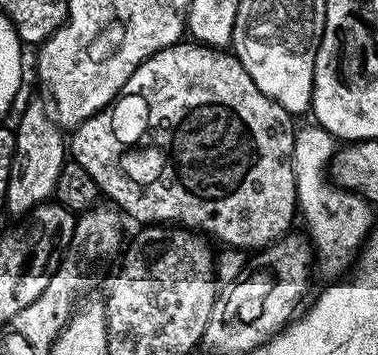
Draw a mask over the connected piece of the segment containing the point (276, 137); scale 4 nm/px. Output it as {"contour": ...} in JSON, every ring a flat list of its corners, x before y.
{"contour":[[179,41,171,47,165,47,157,51,152,57,148,57,128,77,128,81,122,86,122,92,118,94,112,106,105,107,92,117,88,117,79,127,73,128,68,135,68,155,75,163,79,163,84,169,88,169,88,177,96,181,99,192,106,195,111,204,119,212,131,215,139,219,142,225,177,225,183,229,189,229,195,233,201,233,211,240,219,239,230,247,239,247,242,251,257,252,263,247,275,243,283,235,291,230,290,222,296,219,298,206,298,194,296,193,296,181,294,180,294,137,295,124,289,115,276,101,272,101,260,89,256,89,256,81,248,77,244,65,229,50,204,47,193,41]]}

